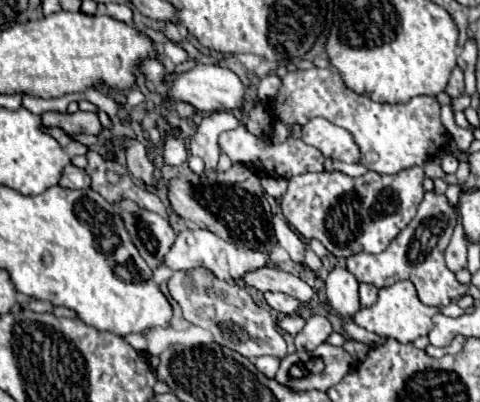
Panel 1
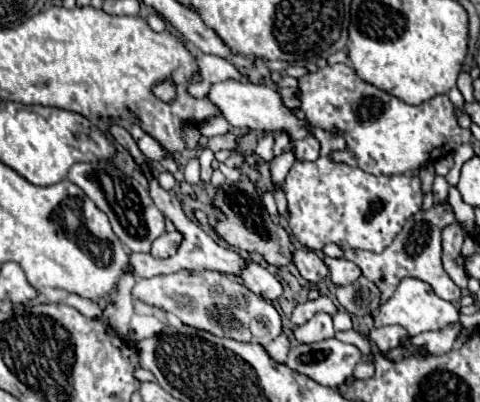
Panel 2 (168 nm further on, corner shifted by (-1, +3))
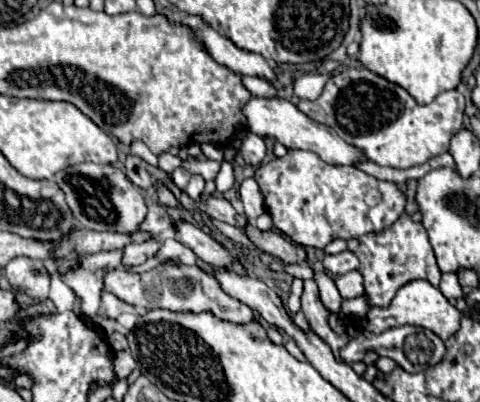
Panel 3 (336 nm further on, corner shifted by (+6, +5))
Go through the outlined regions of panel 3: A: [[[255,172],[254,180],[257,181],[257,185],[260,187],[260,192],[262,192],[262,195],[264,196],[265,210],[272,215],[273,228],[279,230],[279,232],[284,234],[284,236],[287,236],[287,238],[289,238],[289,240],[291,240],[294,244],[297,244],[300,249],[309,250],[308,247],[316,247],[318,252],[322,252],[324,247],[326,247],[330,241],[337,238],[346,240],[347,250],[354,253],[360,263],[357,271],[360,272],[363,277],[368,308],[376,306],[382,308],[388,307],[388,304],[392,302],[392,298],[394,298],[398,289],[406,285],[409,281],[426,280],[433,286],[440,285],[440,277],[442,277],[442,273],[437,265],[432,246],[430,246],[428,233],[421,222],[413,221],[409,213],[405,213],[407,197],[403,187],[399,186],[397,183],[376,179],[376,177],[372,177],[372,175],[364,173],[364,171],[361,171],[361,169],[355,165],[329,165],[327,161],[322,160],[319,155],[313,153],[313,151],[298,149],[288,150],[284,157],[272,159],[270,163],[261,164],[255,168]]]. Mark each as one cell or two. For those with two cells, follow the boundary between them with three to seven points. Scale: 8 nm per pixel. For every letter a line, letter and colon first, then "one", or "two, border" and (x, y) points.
A: two, border (404, 213), (382, 232), (370, 232), (346, 241)

